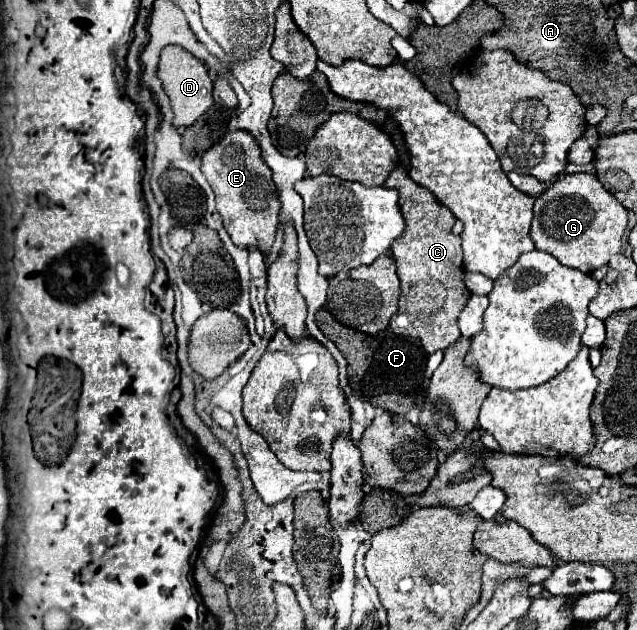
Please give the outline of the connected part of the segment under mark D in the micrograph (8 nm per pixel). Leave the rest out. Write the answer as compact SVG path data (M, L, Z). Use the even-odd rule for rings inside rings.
M168 46L168 48L162 50L158 76L160 76L160 80L164 84L164 90L170 98L170 102L172 102L172 110L176 114L176 118L174 118L176 128L192 126L204 112L208 112L214 106L212 80L208 76L206 66L198 58L194 58L190 52L186 52L184 48Z

